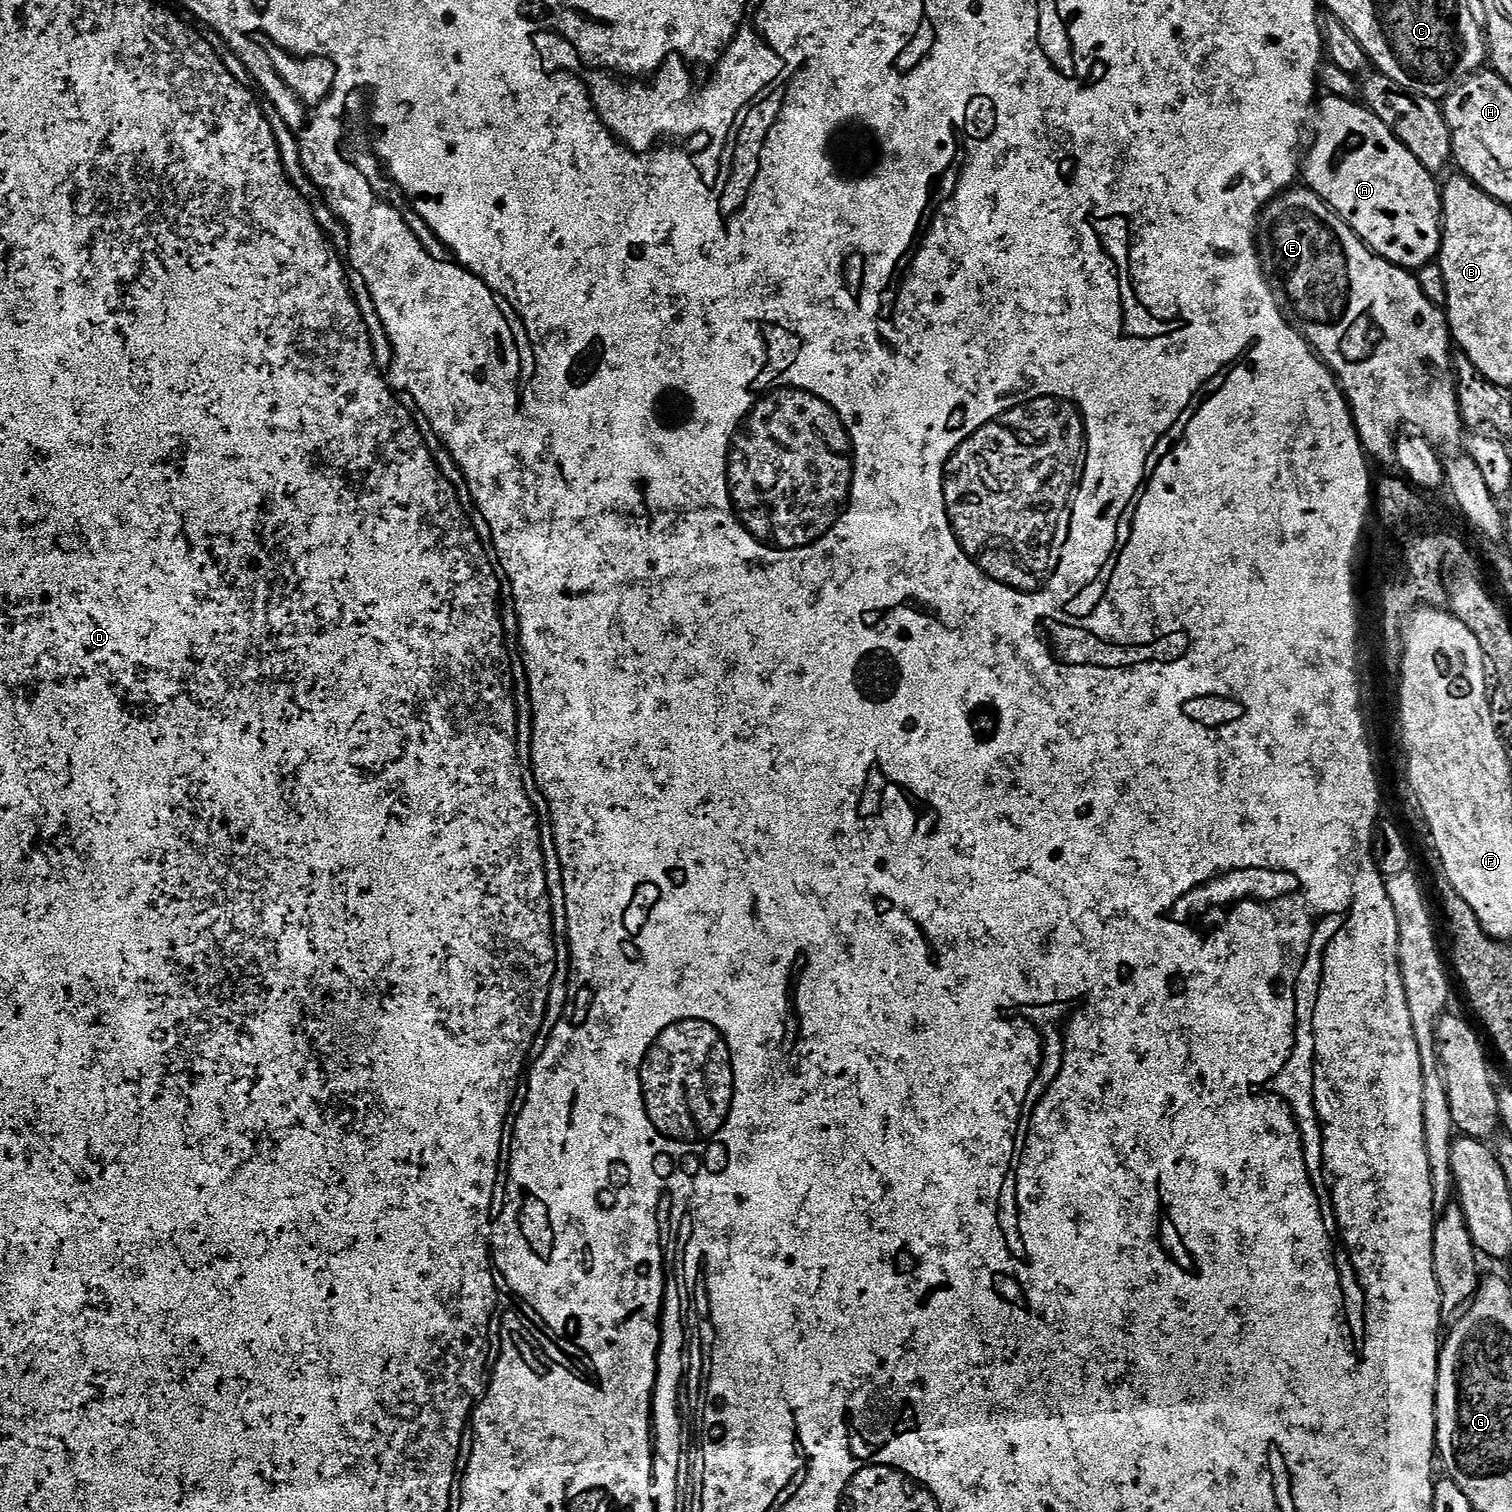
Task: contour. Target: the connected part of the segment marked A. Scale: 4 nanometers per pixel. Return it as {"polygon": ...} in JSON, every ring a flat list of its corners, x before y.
{"polygon":[[1325,95,1323,99,1318,104,1320,129,1316,132,1316,141,1308,157,1305,155,1302,160,1303,183,1317,192,1321,200,1339,214,1377,256,1409,270,1419,270,1433,263,1440,255,1442,239,1442,192,1438,184,1436,188,1437,177,1427,172,1422,162,1402,146,1386,122,1365,108,1363,103,1332,95]]}

